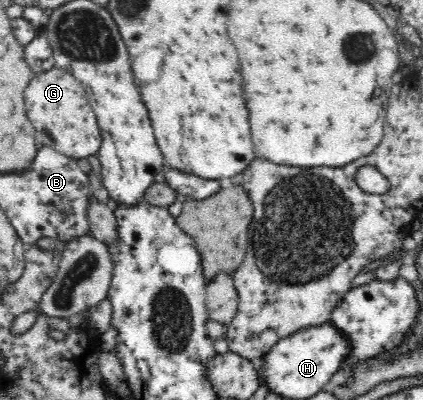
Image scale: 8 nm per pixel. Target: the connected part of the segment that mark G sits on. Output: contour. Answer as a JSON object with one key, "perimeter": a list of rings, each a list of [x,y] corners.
{"perimeter":[[[55,66],[51,71],[35,75],[25,89],[25,107],[29,121],[37,129],[37,141],[41,141],[41,145],[45,145],[47,137],[51,141],[49,147],[76,160],[88,158],[99,151],[102,135],[99,135],[98,121],[95,121],[83,85],[71,73]]]}

